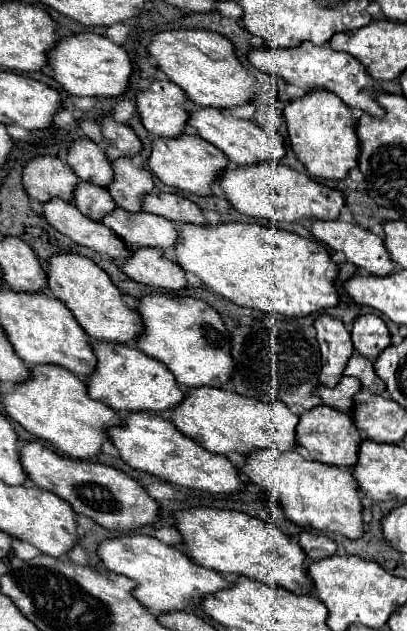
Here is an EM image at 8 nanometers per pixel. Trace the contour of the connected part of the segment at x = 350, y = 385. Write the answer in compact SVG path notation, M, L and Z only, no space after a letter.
M343 375L339 379L339 383L329 393L329 407L349 413L351 407L353 407L353 395L359 389L361 389L361 383L357 381L357 377L345 377Z

